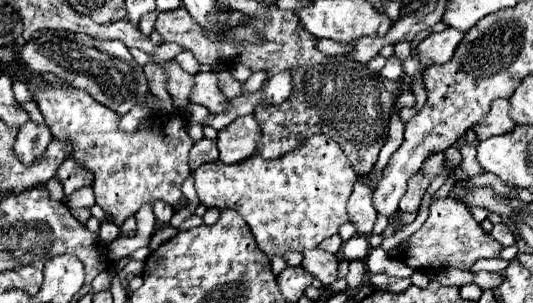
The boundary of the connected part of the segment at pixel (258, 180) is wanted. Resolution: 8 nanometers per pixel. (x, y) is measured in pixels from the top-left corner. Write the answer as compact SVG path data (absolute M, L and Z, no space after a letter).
M325 134L311 136L309 140L299 144L297 150L287 152L275 160L265 160L259 154L231 166L215 160L199 166L193 174L199 202L207 208L237 210L253 230L259 248L267 256L283 256L287 250L303 252L317 248L325 238L337 234L339 226L349 220L347 200L351 196L353 184L359 180L359 176L353 172L353 166L349 166L349 160L343 156L343 150Z

